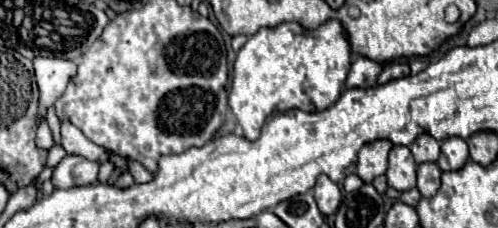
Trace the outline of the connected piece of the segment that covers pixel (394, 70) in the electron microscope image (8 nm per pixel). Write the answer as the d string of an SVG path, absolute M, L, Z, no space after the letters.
M393 61L393 63L387 63L387 65L383 67L377 83L383 85L383 83L387 83L387 81L391 81L391 79L399 79L399 77L405 77L405 75L409 75L409 65L401 63L401 61Z

